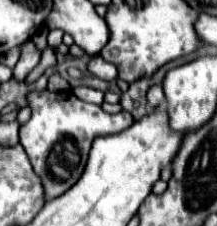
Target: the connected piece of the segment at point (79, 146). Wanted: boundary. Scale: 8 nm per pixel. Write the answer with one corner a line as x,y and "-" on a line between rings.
35,91
29,95
31,119
21,125
19,143
27,151
31,165
39,177
43,177
43,185
47,189
47,201
65,193
71,185
81,177
91,143
97,135
109,135
113,131
127,129
135,119
131,113
121,111
115,115
105,113
99,105
85,103
77,99
71,91
51,93
51,91

